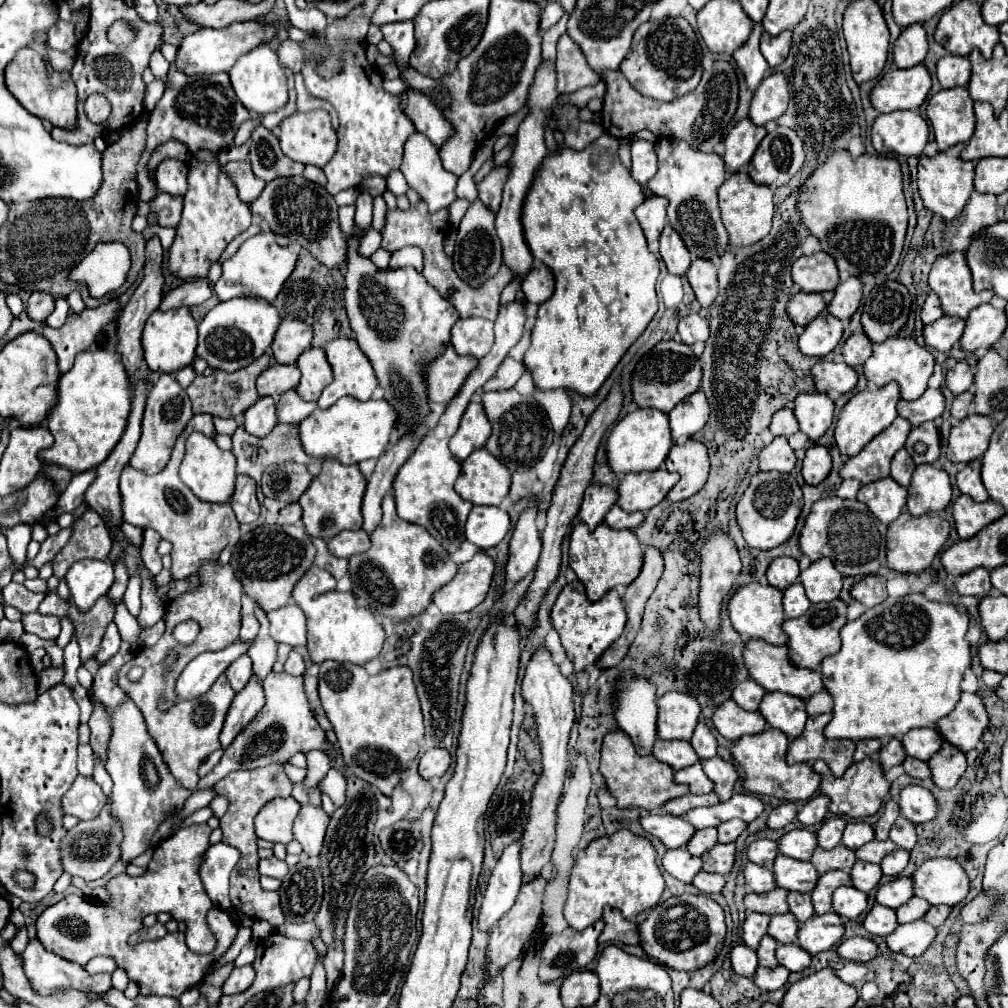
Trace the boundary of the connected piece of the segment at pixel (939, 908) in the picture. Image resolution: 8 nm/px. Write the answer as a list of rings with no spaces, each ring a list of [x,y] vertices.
[[[936,905],[936,907],[932,907],[928,911],[926,921],[932,923],[934,927],[938,927],[938,925],[942,925],[950,917],[950,913],[952,913],[952,907],[948,907],[948,905]]]

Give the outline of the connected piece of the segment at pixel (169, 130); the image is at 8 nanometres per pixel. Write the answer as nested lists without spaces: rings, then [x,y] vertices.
[[[170,67],[170,85],[166,87],[162,99],[158,101],[156,109],[146,119],[146,149],[138,161],[138,187],[140,187],[140,201],[148,201],[154,197],[156,189],[152,179],[148,177],[146,163],[150,159],[150,153],[168,139],[178,139],[188,145],[190,153],[196,153],[198,149],[212,149],[218,151],[218,147],[226,147],[232,143],[238,125],[248,119],[248,109],[232,95],[232,87],[228,83],[226,73],[216,75],[200,75],[200,79],[188,79],[188,75],[180,75],[176,67]]]

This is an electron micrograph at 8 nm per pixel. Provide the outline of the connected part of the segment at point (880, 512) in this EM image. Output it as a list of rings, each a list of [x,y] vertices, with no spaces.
[[[884,477],[862,485],[858,491],[858,501],[866,503],[884,525],[890,525],[900,517],[900,513],[906,507],[906,499],[908,491],[902,485],[898,485],[892,477]]]

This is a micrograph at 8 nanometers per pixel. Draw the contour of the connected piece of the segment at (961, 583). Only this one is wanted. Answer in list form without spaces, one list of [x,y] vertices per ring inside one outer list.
[[[978,567],[976,571],[970,571],[968,575],[956,577],[956,589],[960,595],[974,595],[974,597],[986,597],[992,591],[990,573]]]

